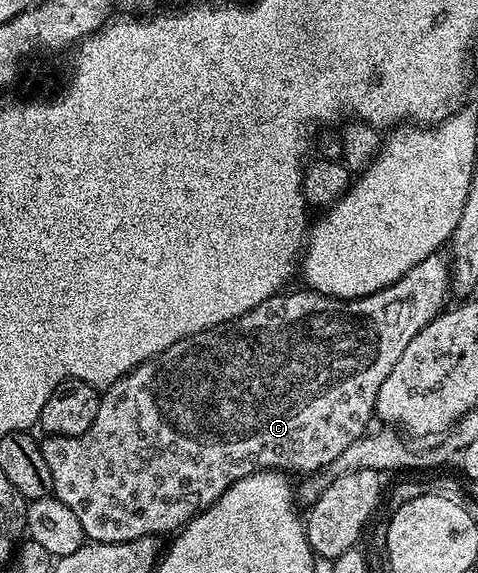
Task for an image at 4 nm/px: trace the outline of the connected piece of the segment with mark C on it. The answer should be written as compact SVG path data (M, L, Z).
M443 255L428 256L422 262L418 262L418 266L414 266L406 274L402 274L402 278L398 278L398 282L394 282L390 286L386 286L382 290L378 290L369 296L362 298L354 298L353 300L336 300L332 296L323 296L320 292L311 290L303 290L304 292L288 292L277 294L266 298L266 302L262 302L258 306L254 306L254 310L250 310L246 314L242 314L238 318L228 320L224 324L219 324L213 328L202 330L193 336L182 338L178 342L174 342L174 346L170 346L166 351L158 353L154 358L150 358L146 362L142 362L134 370L130 370L122 378L118 378L118 382L114 382L109 388L103 389L100 405L98 406L98 414L94 414L94 422L90 422L90 430L86 430L86 434L81 436L50 436L45 435L40 440L40 449L42 450L42 458L46 458L46 466L50 466L50 478L52 479L52 491L57 500L66 502L66 506L70 506L70 510L74 510L74 514L78 517L78 522L82 522L82 530L85 537L92 542L130 542L134 538L142 538L143 536L160 536L175 533L192 521L195 516L200 516L207 508L213 504L218 498L222 498L222 494L234 482L238 482L242 478L246 478L255 472L270 472L273 470L283 470L285 473L304 472L300 474L315 474L334 462L334 458L338 458L338 454L342 454L342 450L346 450L346 446L350 446L350 442L354 442L360 436L365 435L369 431L370 425L373 423L374 411L376 408L376 398L378 396L378 386L382 386L382 382L386 382L386 374L390 374L390 370L394 370L394 362L398 362L398 358L402 358L402 350L406 350L406 346L410 346L410 342L414 338L414 334L418 334L426 327L435 316L440 315L445 307L444 299L450 295L450 277L449 277L449 261Z

